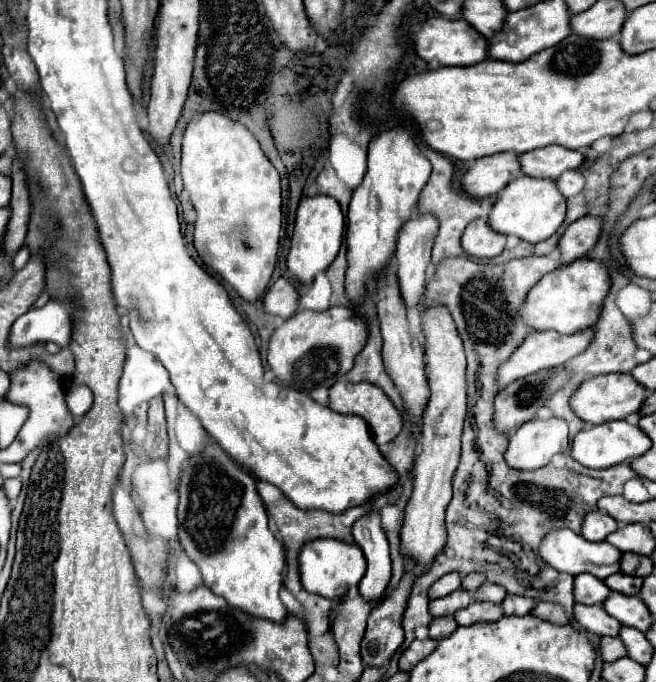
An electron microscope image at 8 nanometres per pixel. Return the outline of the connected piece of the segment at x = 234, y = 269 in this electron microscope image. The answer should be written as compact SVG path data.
M205 112L199 120L187 124L187 130L183 134L181 176L197 212L193 244L199 258L227 284L231 284L243 300L255 304L269 286L279 250L281 186L275 166L267 160L267 156L259 148L259 142L245 126L219 116L217 112Z

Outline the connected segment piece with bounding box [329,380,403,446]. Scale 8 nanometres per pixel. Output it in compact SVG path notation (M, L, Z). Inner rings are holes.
M343 380L335 382L329 390L329 408L339 414L361 416L369 424L373 440L379 442L379 446L393 442L399 436L399 432L403 430L403 418L401 418L399 410L393 406L393 402L387 398L387 394L381 388L377 388L369 382L359 382L359 384L343 382ZM377 436L379 436L379 440L377 440Z

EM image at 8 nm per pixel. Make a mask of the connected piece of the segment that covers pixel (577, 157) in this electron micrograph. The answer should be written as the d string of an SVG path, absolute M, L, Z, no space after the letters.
M539 148L535 152L525 152L519 156L521 172L533 178L559 178L565 170L577 170L585 156L581 150L569 148Z

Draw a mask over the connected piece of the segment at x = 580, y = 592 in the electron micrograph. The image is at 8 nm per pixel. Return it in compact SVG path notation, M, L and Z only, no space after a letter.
M579 574L575 578L575 602L593 606L593 604L603 604L611 590L607 584L591 574Z

